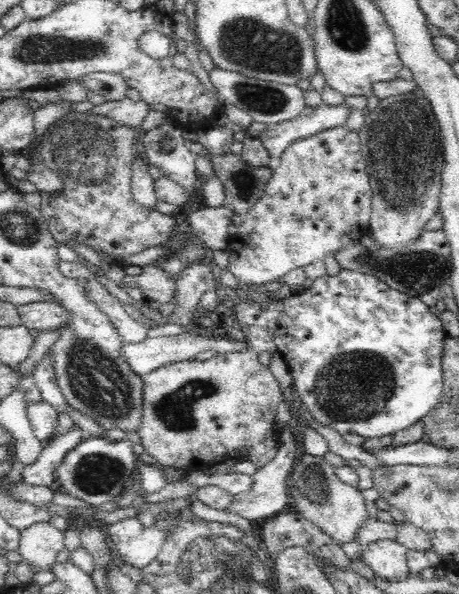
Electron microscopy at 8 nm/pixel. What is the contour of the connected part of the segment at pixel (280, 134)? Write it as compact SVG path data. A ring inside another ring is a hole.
M323 102L316 108L305 106L297 117L269 125L267 129L256 135L269 153L270 164L276 166L289 145L324 129L345 126L345 121L349 119L349 113L353 110L347 107L345 102L337 106L329 106Z

